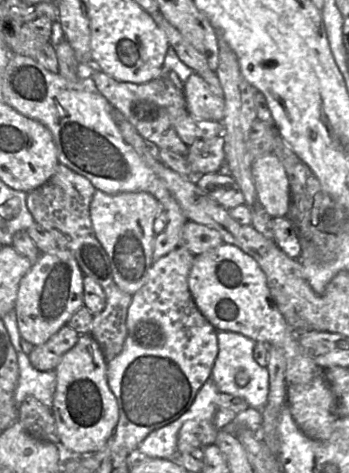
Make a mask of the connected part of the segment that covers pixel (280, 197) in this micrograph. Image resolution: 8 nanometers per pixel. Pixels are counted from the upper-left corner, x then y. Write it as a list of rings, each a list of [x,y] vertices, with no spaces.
[[[273,154],[258,157],[251,164],[256,196],[270,217],[288,217],[291,205],[289,182],[284,166]]]

